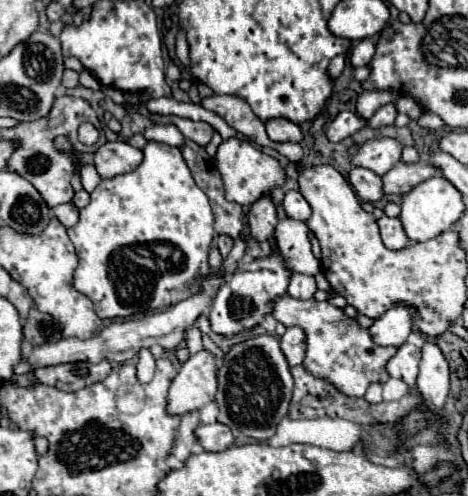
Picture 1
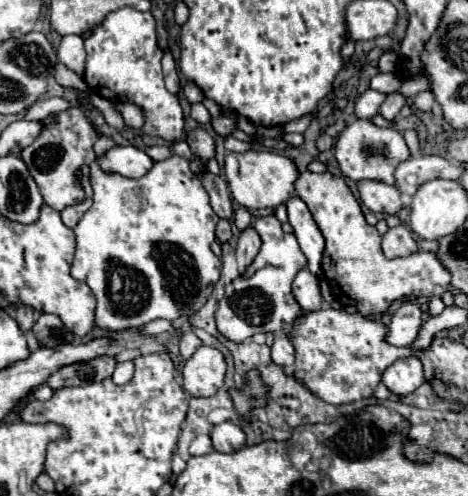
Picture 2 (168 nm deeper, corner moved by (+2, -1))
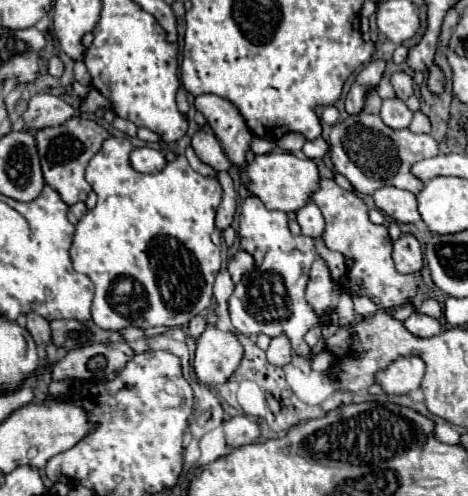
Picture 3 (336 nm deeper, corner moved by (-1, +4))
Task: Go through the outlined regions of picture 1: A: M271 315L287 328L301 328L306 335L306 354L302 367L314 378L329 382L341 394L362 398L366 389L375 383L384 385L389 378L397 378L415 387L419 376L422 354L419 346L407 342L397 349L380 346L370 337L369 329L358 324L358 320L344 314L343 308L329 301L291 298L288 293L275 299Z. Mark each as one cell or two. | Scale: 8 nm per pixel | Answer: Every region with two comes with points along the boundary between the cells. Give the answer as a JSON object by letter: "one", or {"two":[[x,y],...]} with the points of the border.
{"A":{"two":[[397,349],[386,364],[386,371],[391,377]]}}

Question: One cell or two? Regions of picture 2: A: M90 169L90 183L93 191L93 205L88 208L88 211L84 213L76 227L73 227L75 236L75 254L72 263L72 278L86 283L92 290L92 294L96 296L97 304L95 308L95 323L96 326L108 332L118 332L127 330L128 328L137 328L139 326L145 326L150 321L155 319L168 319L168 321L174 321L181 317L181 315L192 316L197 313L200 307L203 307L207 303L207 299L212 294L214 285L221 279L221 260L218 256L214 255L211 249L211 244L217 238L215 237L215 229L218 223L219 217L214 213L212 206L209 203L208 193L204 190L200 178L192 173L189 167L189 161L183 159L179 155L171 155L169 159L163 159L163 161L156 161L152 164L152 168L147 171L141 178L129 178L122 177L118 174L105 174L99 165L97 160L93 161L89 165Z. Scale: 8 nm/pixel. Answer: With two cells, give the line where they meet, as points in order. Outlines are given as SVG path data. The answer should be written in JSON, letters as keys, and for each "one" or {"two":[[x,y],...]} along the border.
{"A":"one"}

